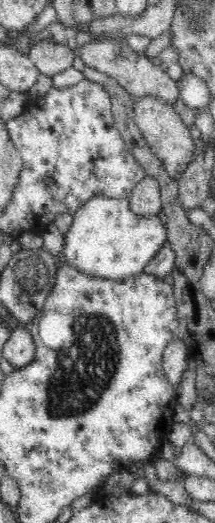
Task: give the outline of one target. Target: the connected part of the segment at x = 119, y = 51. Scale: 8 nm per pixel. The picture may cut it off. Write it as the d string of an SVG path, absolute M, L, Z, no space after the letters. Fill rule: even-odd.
M120 38L92 41L86 43L74 51L75 62L80 61L82 65L88 66L102 74L108 74L116 80L122 88L134 98L153 96L164 100L170 106L179 98L179 83L173 81L170 76L146 58L145 54L140 55L133 51L128 41Z

